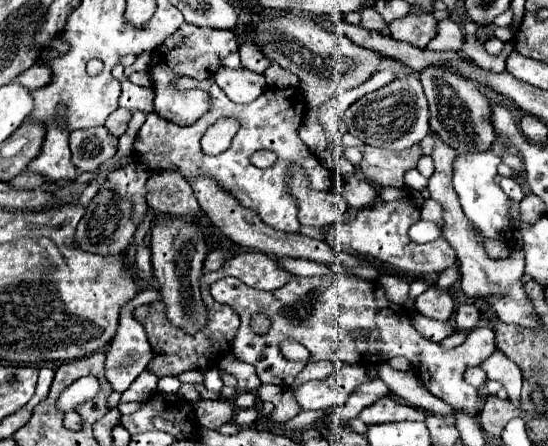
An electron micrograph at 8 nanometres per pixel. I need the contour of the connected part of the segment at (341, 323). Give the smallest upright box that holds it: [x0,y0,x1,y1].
[210,273,494,415]

